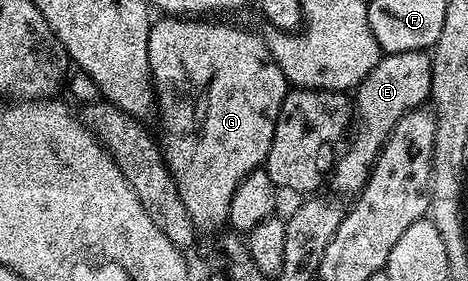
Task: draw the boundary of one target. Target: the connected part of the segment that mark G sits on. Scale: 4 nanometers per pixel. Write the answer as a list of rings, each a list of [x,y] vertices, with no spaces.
[[[160,16],[155,19],[148,33],[148,55],[150,56],[150,72],[152,73],[152,89],[156,91],[156,108],[160,126],[164,129],[162,138],[162,153],[168,170],[172,174],[174,184],[178,188],[178,196],[182,196],[182,204],[186,204],[186,212],[190,212],[190,220],[194,220],[197,231],[201,235],[212,234],[221,225],[227,223],[230,212],[230,200],[234,196],[234,188],[242,184],[250,172],[261,169],[268,161],[270,144],[274,140],[274,128],[278,120],[278,112],[282,108],[282,100],[286,100],[290,83],[284,78],[282,68],[268,51],[259,33],[251,34],[248,30],[219,30],[216,26],[187,26],[185,19],[180,16]]]

